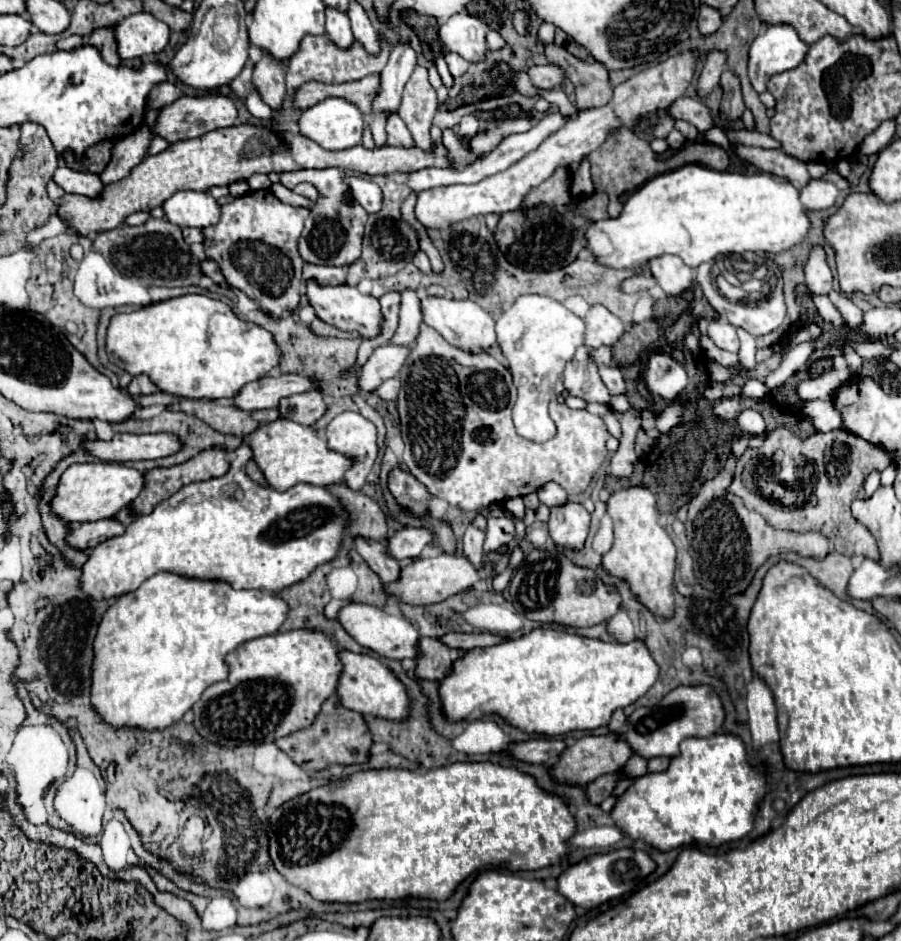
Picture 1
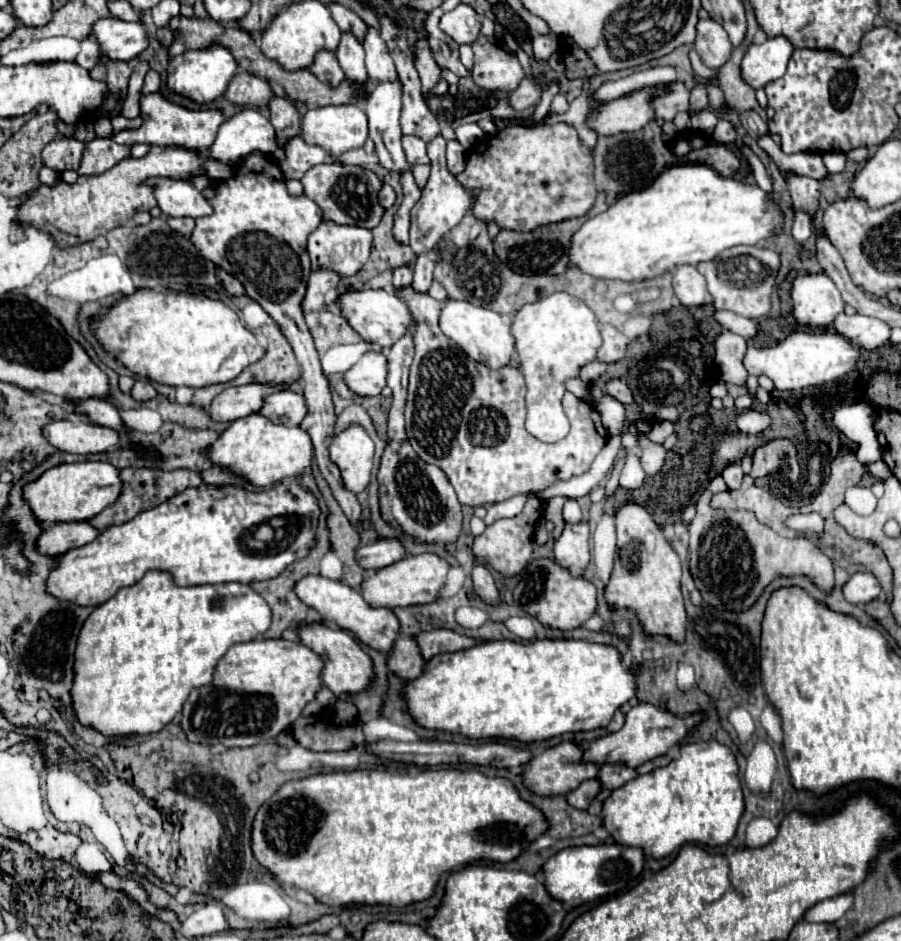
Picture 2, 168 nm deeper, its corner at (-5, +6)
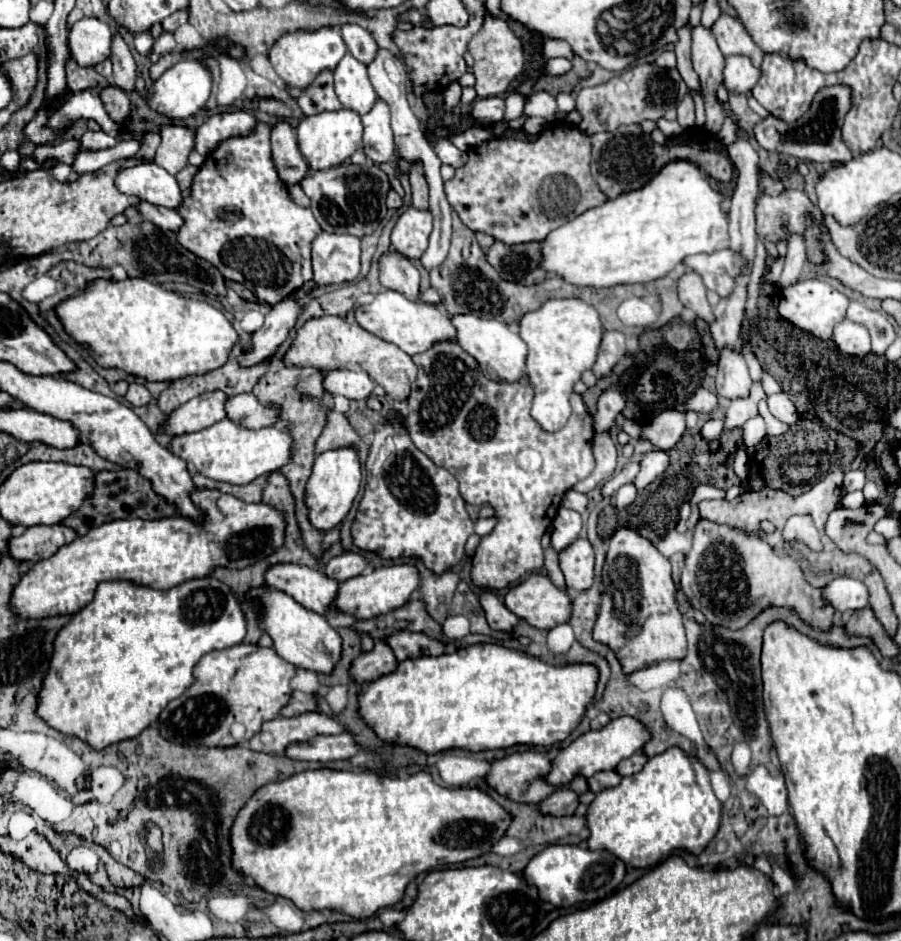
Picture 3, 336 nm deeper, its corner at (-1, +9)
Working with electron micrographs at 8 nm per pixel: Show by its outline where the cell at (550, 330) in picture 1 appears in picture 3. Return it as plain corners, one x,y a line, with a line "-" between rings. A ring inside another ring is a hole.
552,298
520,318
520,338
528,344
526,374
534,388
532,418
542,430
558,432
568,422
572,412
568,398
582,372
596,362
602,332
598,312
578,298

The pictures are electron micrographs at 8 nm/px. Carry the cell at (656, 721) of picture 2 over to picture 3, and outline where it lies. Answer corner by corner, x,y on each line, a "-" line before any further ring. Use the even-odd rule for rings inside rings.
634,716
614,718
602,730
590,730
590,732
582,734
580,738
576,738
570,746
562,748
560,754
554,758
554,770
550,770
550,774
546,776
546,782
566,784
574,776
586,776
588,778
590,774
596,774
602,770
614,770
622,760
640,752
650,738
652,738
652,732
648,730
648,726
642,724
640,720
636,720

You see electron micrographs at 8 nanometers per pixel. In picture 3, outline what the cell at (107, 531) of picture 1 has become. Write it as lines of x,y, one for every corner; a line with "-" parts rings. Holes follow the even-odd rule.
64,524
52,526
30,526
18,538
10,540
10,554
20,562
38,562
50,558
58,548
70,544
76,532

